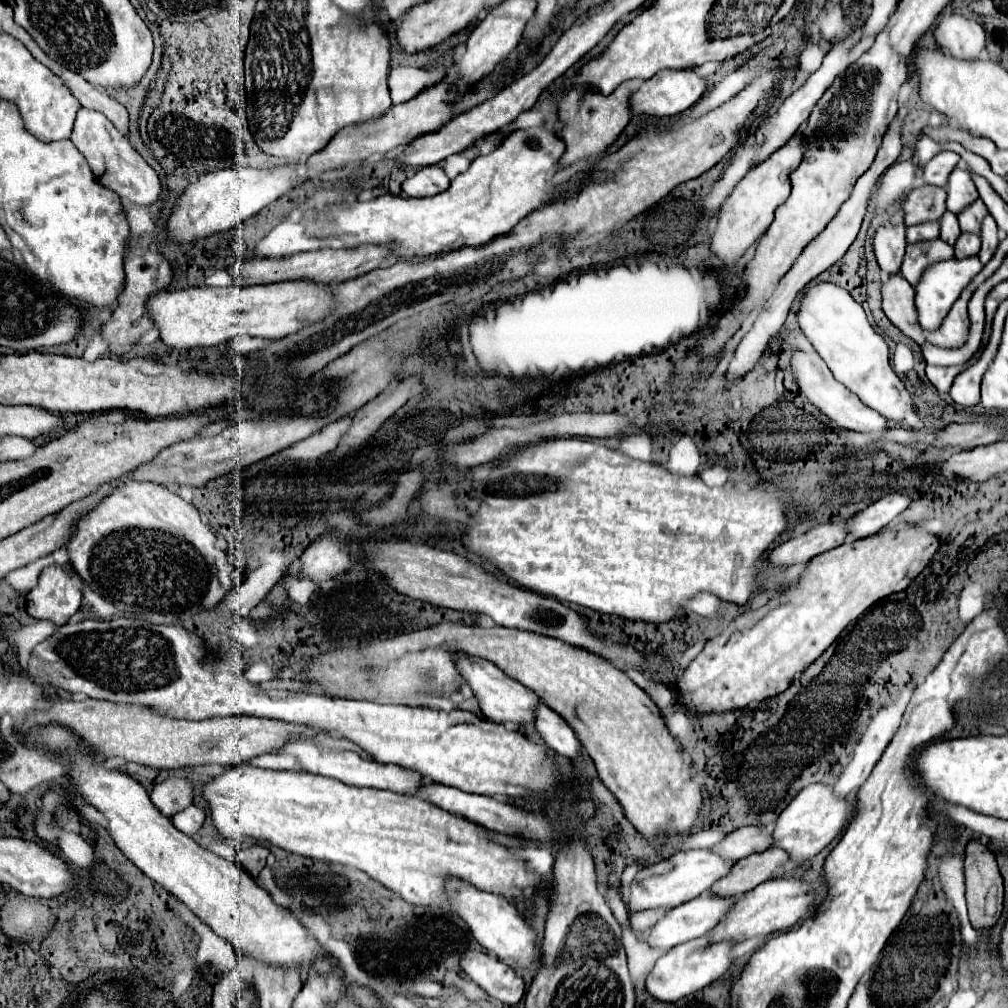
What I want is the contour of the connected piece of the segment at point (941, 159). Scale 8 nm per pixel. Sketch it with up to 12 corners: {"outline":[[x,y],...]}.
{"outline":[[941,151],[923,167],[929,185],[945,187],[959,157]]}

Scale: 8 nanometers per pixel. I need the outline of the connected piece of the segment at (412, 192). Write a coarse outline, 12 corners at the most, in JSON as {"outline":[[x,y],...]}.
{"outline":[[437,165],[405,179],[409,197],[431,197],[451,181]]}

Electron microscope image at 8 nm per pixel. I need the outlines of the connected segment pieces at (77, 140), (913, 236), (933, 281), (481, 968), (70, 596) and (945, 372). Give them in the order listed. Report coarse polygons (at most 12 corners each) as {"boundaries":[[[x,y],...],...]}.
{"boundaries":[[[81,107],[71,141],[95,179],[149,205],[161,181],[103,113]],[[937,221],[907,227],[907,243],[939,237]],[[979,257],[941,261],[915,287],[925,331],[935,331],[963,287]],[[463,951],[459,965],[489,997],[517,1005],[523,979],[483,951]],[[49,565],[27,613],[65,625],[81,605],[79,577]],[[927,365],[927,379],[947,393],[953,379],[967,365],[931,367]]]}

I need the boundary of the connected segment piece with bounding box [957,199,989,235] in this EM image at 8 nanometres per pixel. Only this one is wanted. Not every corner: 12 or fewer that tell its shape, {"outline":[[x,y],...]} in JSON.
{"outline":[[977,199],[957,215],[961,231],[979,233],[989,215],[985,203]]}

